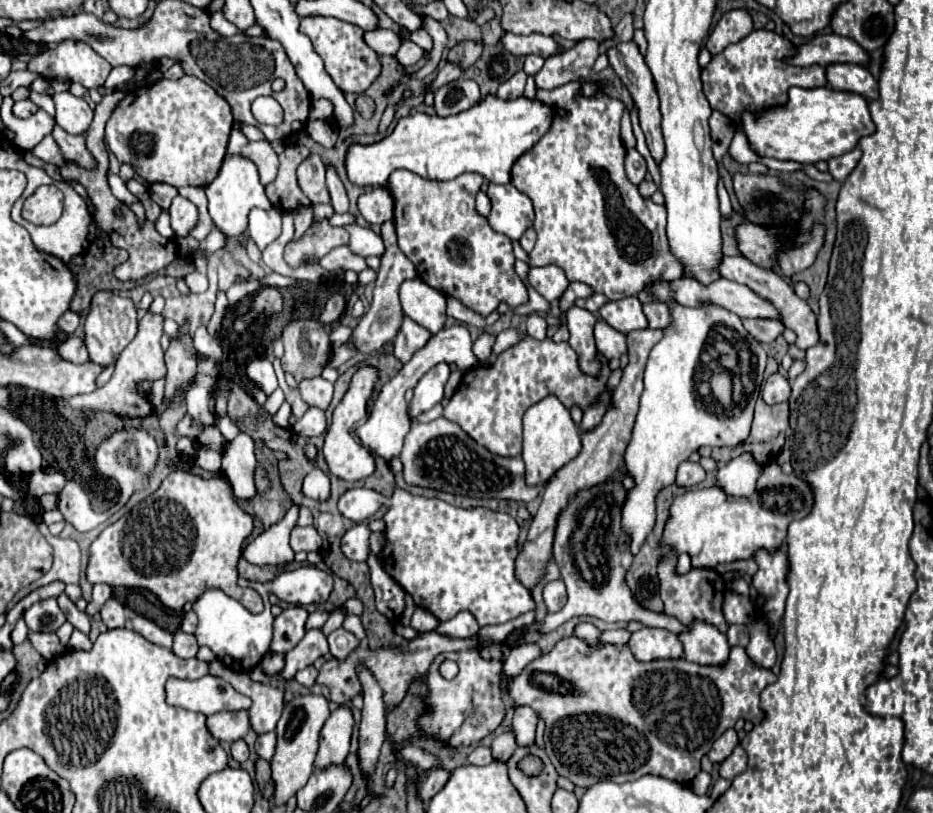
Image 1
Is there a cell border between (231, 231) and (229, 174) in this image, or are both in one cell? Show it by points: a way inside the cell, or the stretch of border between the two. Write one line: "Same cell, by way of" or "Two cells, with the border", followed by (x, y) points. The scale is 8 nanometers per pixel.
Same cell, by way of (230, 203)

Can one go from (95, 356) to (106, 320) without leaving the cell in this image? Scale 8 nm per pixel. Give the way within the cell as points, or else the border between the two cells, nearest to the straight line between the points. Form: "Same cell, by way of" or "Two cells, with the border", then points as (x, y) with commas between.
Same cell, by way of (104, 351)

